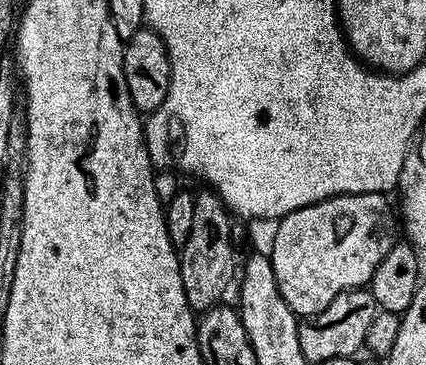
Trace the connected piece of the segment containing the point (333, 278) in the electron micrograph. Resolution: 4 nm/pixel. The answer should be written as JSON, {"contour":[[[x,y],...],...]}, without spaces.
{"contour":[[[383,194],[375,195],[335,195],[332,199],[327,199],[321,203],[315,203],[309,207],[298,209],[294,213],[285,215],[283,219],[275,224],[276,236],[272,239],[272,251],[270,258],[274,273],[276,274],[276,284],[290,309],[298,317],[316,315],[338,293],[343,291],[355,291],[371,284],[374,269],[390,253],[390,249],[398,242],[397,224],[392,224],[394,211],[388,208],[388,203]]]}

